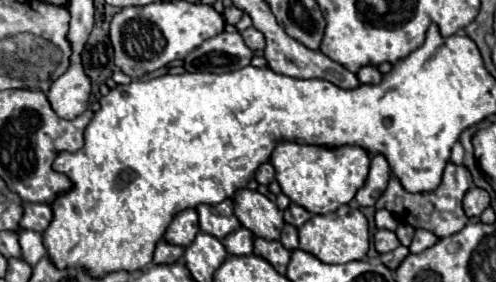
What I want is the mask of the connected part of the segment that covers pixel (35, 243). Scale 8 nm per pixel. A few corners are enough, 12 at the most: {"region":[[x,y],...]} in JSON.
{"region":[[20,230],[22,258],[34,266],[46,256],[40,232]]}

